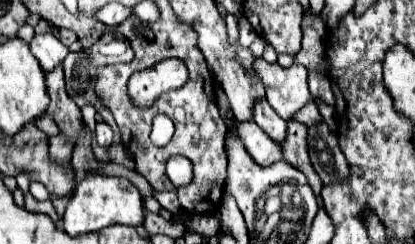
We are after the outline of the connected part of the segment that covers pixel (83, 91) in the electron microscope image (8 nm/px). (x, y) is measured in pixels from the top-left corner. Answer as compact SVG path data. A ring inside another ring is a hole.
M104 33L94 45L86 47L86 49L80 49L80 51L72 51L68 53L68 57L64 59L62 67L64 67L64 75L66 75L66 91L70 95L70 99L74 99L74 103L78 103L78 107L84 107L84 105L92 105L102 117L104 121L116 129L116 123L110 115L110 111L104 109L102 101L98 101L98 95L94 95L94 83L98 79L98 67L106 67L106 65L114 65L114 63L126 63L126 61L132 61L132 47L130 43L118 35L118 33Z

